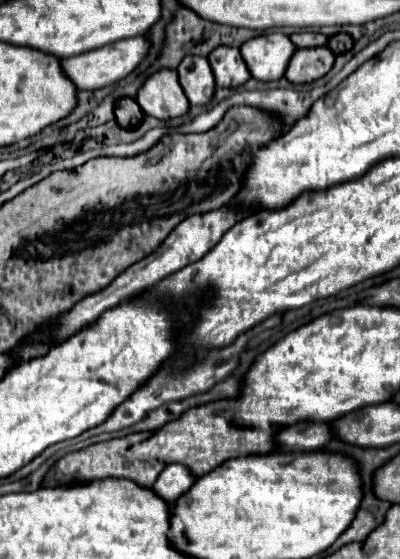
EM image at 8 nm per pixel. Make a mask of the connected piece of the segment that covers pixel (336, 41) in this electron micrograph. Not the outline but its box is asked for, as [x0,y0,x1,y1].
[328,34,352,52]

